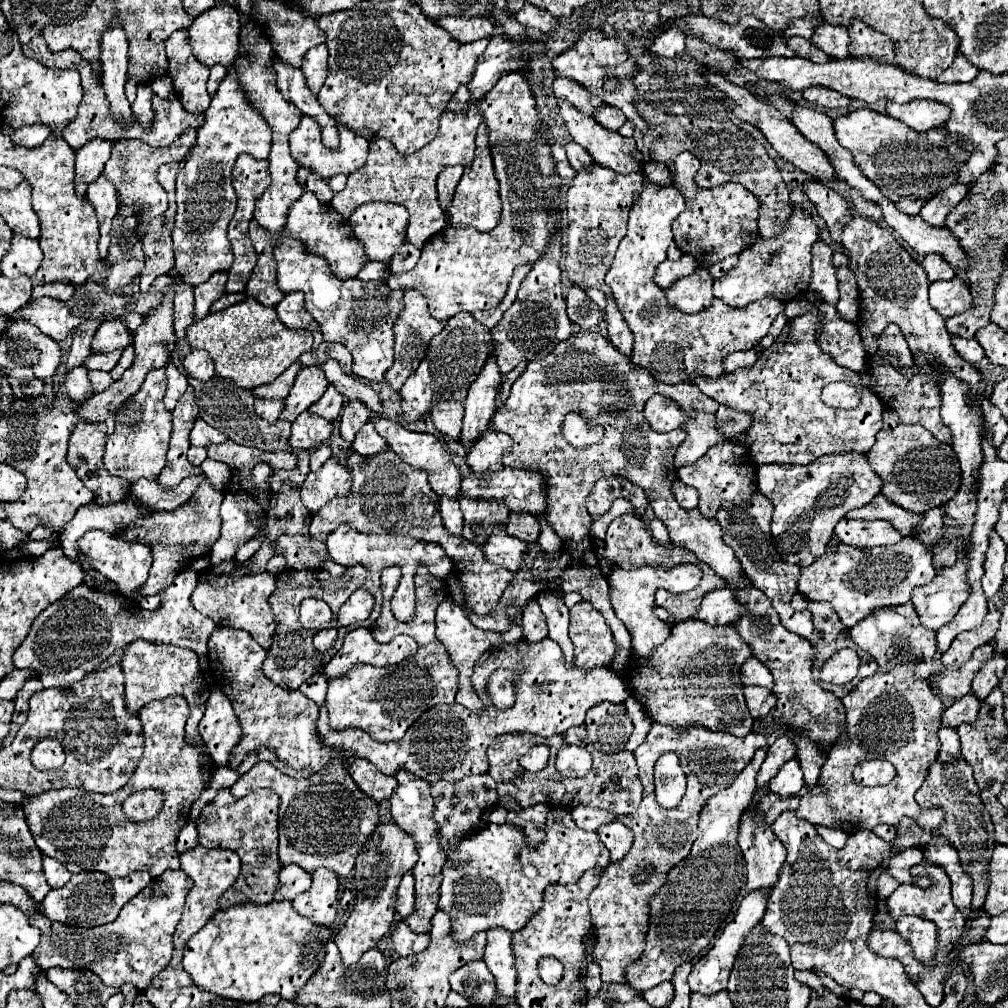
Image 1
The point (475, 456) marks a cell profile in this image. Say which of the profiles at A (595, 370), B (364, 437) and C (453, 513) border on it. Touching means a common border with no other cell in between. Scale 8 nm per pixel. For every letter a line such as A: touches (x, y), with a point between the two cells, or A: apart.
A: touches (510, 439)
B: apart
C: apart

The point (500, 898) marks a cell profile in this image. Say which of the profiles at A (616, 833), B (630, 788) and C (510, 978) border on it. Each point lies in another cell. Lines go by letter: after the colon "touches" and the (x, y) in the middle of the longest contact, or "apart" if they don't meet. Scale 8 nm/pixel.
A: touches (604, 845)
B: touches (561, 808)
C: touches (498, 927)

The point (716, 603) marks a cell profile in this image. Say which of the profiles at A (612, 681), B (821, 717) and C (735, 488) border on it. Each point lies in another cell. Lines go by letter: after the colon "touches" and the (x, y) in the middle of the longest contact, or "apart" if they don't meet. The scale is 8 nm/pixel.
A: apart
B: touches (742, 603)
C: apart

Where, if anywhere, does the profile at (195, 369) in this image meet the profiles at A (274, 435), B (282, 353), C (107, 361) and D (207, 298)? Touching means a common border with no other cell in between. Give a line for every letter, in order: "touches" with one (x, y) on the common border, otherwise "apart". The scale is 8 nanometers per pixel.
A: touches (199, 379)
B: touches (209, 356)
C: apart
D: apart

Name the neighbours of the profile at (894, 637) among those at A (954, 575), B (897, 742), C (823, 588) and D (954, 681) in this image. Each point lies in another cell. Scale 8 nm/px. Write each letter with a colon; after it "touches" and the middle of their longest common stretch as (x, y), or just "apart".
A: touches (919, 619)
B: touches (899, 664)
C: touches (875, 610)
D: apart

